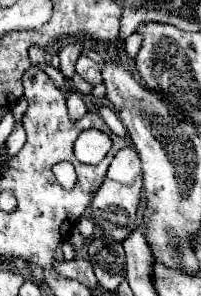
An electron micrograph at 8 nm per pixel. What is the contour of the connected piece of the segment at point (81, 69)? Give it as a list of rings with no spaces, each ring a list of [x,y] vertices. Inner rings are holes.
[[[80,55],[78,61],[76,61],[76,73],[78,73],[84,81],[88,81],[90,85],[98,85],[98,83],[102,83],[100,67],[98,67],[92,59],[88,59],[88,57],[84,57],[84,55]]]

